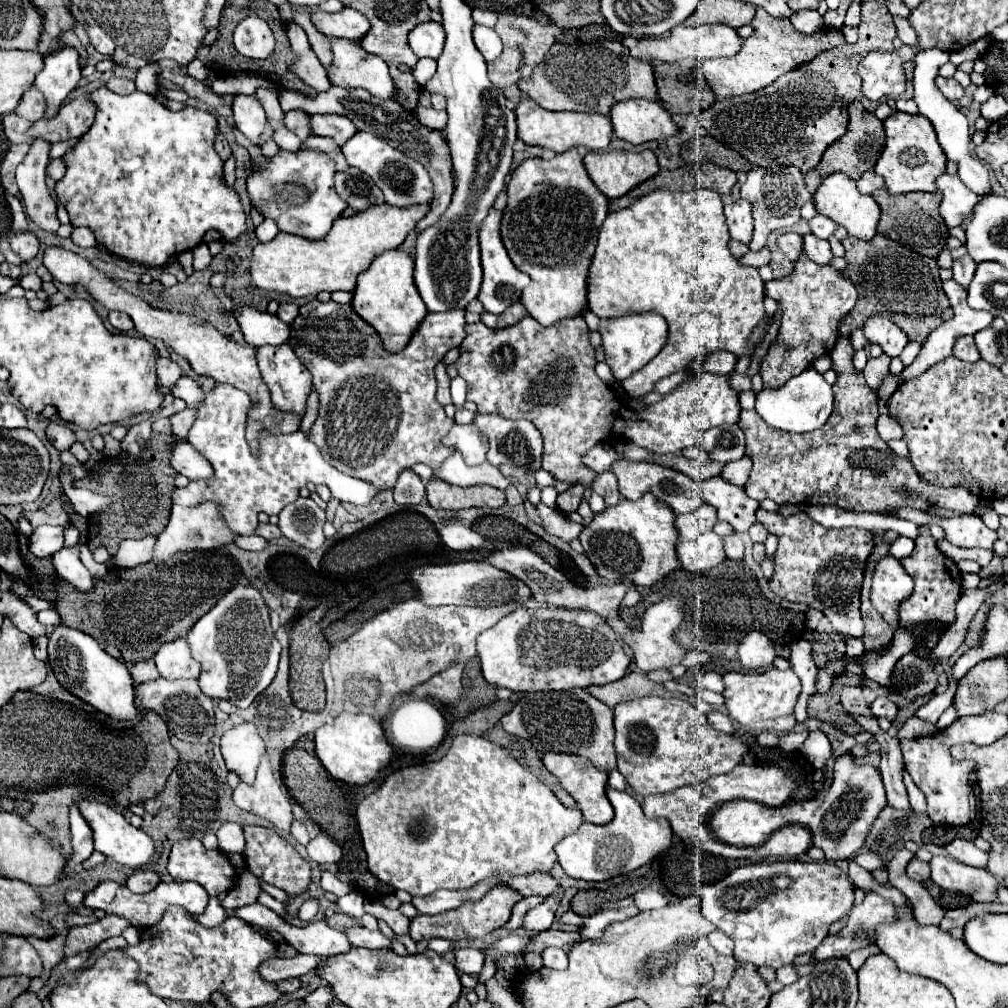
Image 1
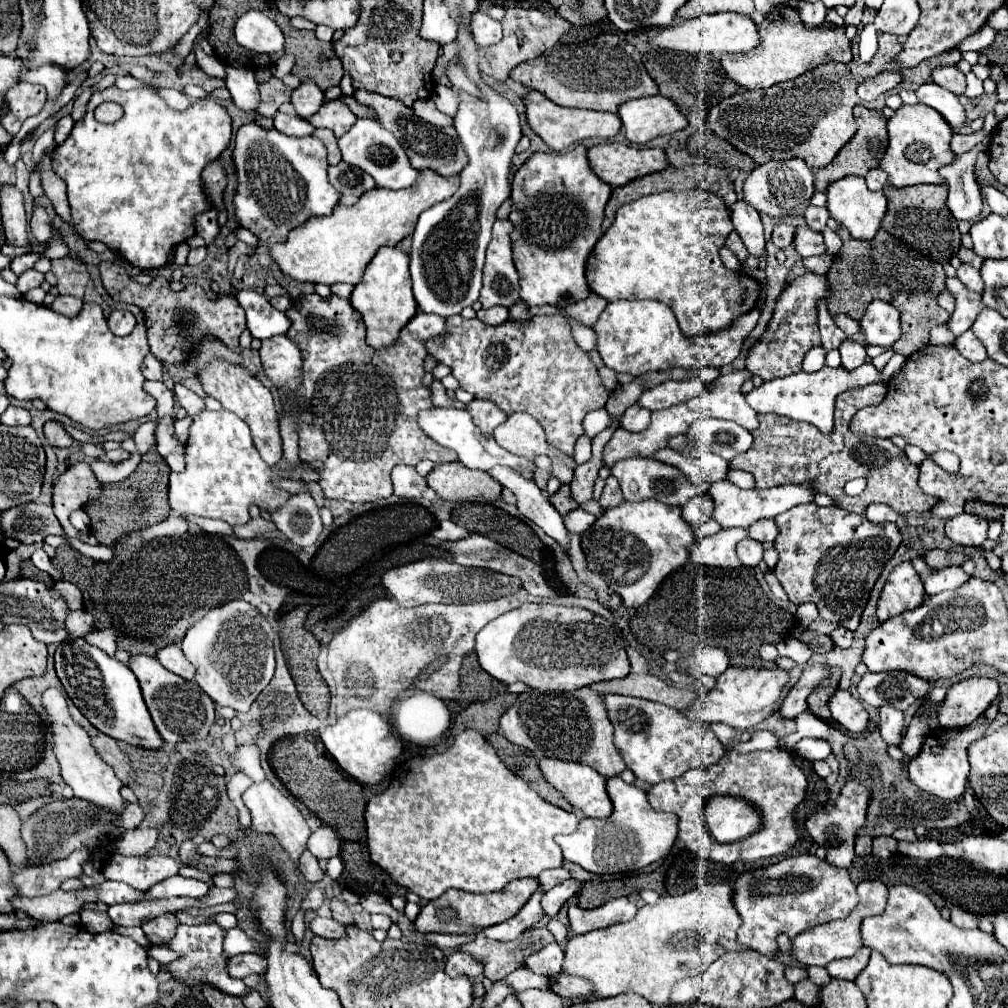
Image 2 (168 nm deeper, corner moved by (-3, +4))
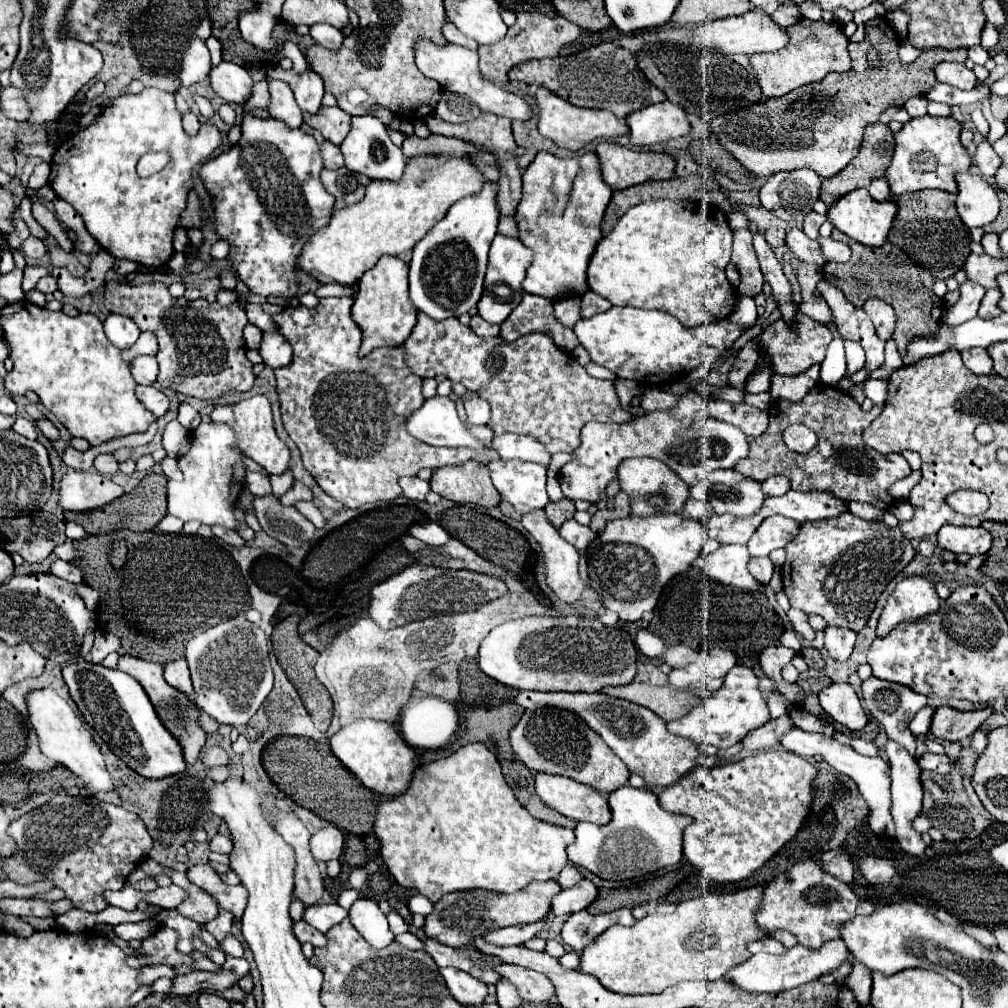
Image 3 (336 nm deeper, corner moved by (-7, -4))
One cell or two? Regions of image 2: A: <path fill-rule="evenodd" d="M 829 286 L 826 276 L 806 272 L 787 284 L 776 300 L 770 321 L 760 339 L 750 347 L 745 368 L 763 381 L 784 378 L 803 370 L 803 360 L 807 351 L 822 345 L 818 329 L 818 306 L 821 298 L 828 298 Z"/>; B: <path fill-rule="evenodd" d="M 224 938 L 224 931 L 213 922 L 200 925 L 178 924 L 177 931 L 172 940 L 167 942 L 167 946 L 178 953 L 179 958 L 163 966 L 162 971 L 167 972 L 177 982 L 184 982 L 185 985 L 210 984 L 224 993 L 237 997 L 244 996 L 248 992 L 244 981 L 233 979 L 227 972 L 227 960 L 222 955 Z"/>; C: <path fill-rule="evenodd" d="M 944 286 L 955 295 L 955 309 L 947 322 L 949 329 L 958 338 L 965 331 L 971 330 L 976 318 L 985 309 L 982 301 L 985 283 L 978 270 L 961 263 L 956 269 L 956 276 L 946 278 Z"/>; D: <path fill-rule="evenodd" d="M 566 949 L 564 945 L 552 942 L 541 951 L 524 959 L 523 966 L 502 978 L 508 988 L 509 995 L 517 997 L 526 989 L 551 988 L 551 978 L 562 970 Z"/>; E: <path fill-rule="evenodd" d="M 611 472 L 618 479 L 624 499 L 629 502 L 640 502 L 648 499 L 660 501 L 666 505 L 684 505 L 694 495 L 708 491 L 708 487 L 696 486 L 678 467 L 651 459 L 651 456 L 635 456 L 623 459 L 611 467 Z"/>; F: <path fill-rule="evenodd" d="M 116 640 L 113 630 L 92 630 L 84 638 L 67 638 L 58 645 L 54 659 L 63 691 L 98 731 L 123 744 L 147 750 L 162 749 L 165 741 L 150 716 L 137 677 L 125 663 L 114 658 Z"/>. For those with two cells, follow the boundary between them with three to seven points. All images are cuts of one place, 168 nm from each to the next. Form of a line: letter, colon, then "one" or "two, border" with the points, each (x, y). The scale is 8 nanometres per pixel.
A: one
B: one
C: two, border (955, 277), (967, 289), (982, 292)
D: two, border (522, 967), (545, 975), (549, 979)
E: one
F: two, border (82, 638), (98, 646), (113, 656)

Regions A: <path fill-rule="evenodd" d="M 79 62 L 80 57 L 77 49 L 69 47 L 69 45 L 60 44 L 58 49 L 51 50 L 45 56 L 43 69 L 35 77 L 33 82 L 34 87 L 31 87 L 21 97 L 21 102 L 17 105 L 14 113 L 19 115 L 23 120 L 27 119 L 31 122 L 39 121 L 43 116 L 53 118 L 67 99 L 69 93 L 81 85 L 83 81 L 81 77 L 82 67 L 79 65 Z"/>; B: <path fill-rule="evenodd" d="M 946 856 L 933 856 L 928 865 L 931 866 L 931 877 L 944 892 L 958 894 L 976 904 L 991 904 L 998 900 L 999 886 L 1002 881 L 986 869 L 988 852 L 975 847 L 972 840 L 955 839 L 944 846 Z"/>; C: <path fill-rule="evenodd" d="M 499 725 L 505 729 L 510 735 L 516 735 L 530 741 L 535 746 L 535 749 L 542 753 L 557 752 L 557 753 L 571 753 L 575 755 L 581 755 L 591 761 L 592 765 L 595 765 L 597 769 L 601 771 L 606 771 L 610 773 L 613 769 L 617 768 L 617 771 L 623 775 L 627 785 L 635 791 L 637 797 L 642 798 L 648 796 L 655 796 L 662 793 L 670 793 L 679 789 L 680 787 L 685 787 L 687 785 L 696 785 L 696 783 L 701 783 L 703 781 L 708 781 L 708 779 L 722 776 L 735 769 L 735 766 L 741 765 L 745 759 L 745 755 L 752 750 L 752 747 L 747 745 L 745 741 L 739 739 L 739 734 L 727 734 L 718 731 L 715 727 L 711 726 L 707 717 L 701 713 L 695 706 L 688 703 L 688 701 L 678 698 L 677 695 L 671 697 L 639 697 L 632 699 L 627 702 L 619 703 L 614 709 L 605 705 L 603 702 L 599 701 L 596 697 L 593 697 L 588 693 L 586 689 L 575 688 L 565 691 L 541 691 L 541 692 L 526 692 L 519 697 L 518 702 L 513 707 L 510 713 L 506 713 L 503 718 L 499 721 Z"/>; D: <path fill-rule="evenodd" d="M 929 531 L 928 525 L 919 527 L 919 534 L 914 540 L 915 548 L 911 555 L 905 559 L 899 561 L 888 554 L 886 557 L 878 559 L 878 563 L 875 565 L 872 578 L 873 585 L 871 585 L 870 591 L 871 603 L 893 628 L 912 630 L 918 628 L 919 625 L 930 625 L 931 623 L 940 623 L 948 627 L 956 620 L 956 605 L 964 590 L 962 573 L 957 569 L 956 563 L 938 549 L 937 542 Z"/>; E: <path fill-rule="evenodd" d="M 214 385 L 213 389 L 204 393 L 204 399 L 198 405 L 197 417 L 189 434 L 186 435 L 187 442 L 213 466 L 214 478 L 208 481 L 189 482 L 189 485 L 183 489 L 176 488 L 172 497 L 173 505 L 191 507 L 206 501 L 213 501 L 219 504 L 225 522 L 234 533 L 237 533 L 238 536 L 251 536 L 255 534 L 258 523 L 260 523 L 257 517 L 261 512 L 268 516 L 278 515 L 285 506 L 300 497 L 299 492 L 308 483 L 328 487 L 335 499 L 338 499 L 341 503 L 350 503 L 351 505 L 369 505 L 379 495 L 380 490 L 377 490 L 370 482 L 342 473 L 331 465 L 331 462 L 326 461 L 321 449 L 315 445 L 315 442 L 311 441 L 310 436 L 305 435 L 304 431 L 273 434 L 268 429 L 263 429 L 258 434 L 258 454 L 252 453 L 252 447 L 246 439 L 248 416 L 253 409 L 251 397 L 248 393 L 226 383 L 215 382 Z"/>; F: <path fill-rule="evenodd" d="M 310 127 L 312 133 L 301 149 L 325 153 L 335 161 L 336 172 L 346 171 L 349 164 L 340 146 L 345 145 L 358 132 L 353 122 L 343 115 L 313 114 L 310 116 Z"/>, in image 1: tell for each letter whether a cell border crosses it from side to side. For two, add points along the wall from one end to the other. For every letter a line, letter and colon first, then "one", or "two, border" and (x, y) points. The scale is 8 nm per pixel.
A: two, border (34, 87), (44, 97), (46, 103), (44, 116)
B: two, border (946, 856), (955, 858), (968, 865), (985, 868)
C: two, border (614, 709), (613, 746), (616, 767)
D: two, border (900, 561), (913, 587), (895, 610), (896, 627)
E: one
F: two, border (312, 133), (328, 136), (340, 145)

